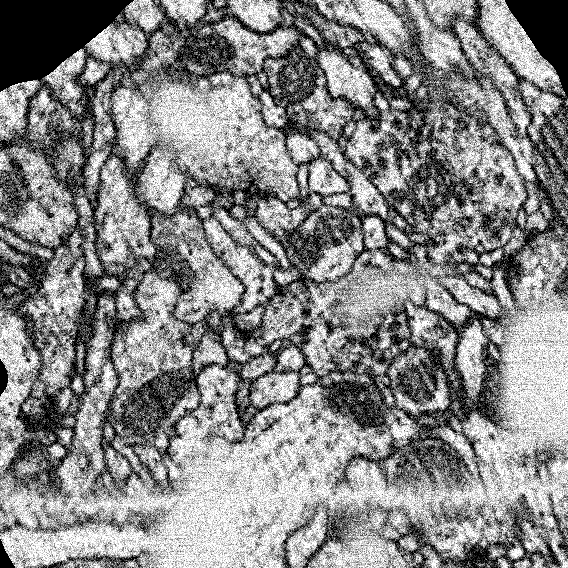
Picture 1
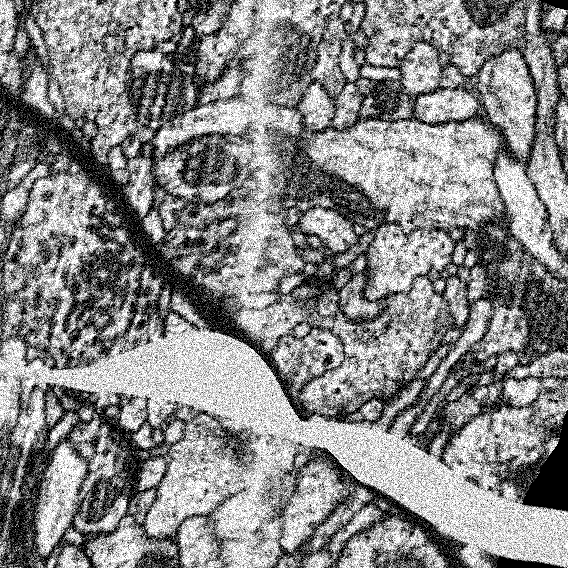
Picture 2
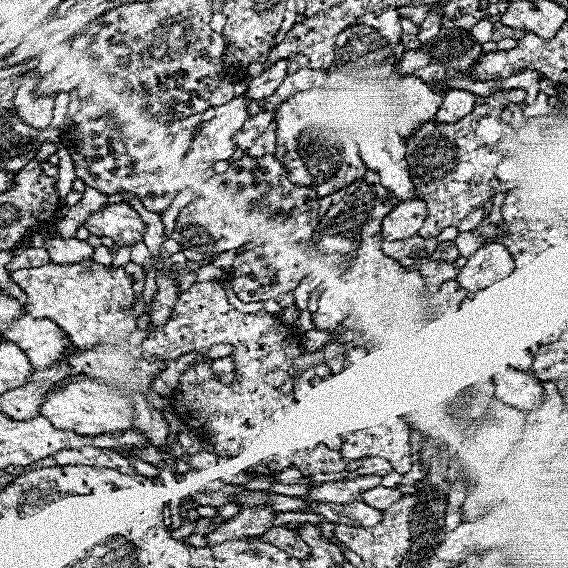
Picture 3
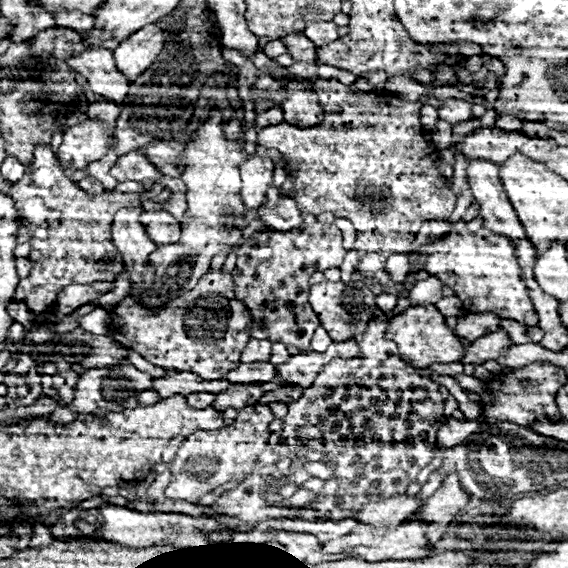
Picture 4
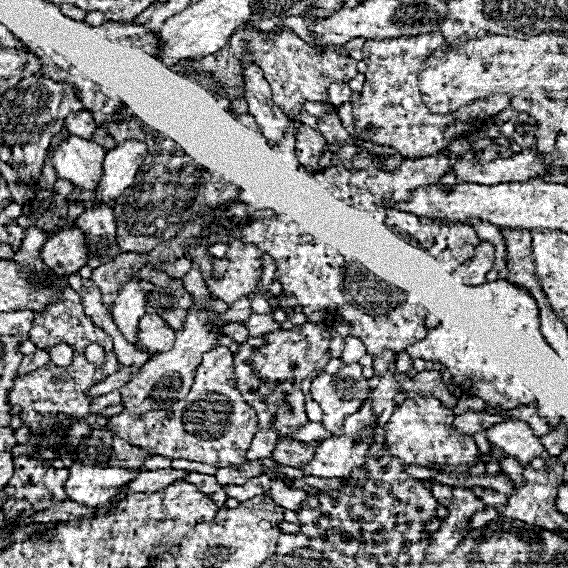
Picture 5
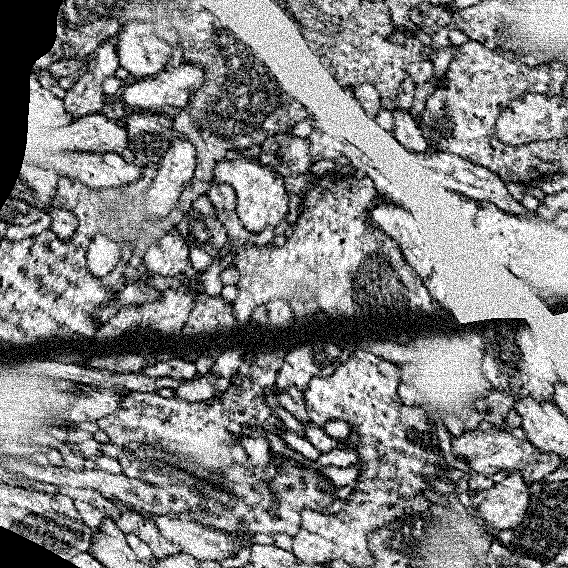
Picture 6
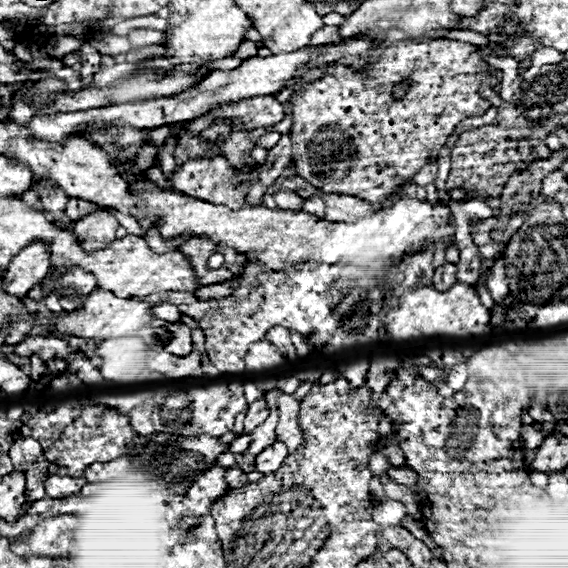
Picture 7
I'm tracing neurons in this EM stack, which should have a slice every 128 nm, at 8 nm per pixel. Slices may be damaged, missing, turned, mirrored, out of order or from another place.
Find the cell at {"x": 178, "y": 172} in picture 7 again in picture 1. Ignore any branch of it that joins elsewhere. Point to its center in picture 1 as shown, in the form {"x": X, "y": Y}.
{"x": 210, "y": 350}

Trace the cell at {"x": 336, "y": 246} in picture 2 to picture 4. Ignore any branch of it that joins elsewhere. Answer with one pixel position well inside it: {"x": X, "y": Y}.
{"x": 257, "y": 172}

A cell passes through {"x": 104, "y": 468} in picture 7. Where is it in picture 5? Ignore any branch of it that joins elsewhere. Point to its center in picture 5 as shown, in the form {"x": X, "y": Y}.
{"x": 149, "y": 481}

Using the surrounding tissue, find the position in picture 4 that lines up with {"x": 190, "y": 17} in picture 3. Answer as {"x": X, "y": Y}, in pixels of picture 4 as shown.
{"x": 275, "y": 490}

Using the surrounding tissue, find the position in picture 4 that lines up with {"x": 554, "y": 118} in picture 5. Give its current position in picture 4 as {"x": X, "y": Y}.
{"x": 529, "y": 64}

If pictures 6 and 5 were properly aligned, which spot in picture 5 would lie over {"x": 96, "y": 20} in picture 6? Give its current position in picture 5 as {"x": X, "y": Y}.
{"x": 14, "y": 142}

